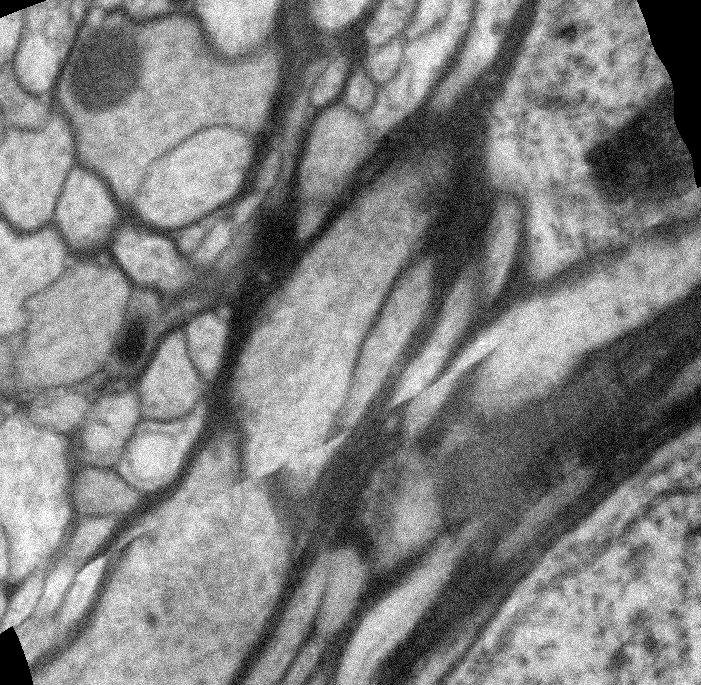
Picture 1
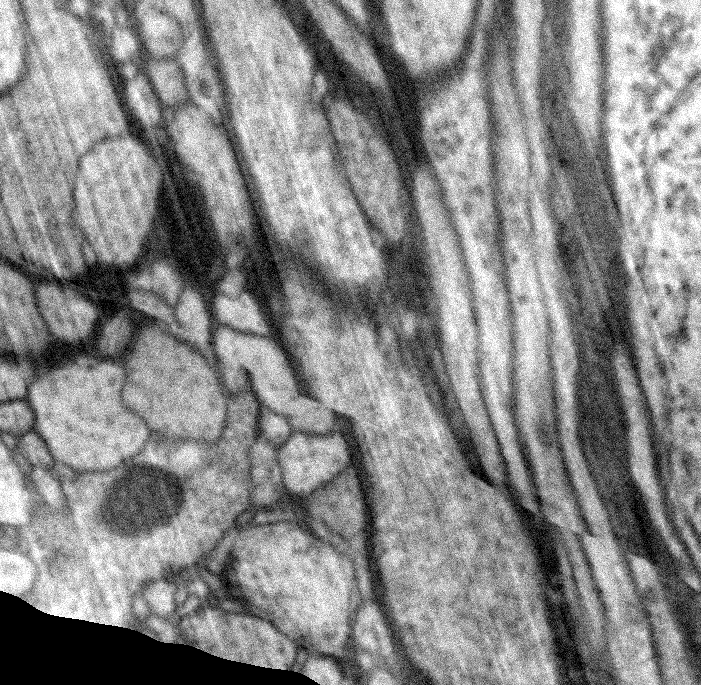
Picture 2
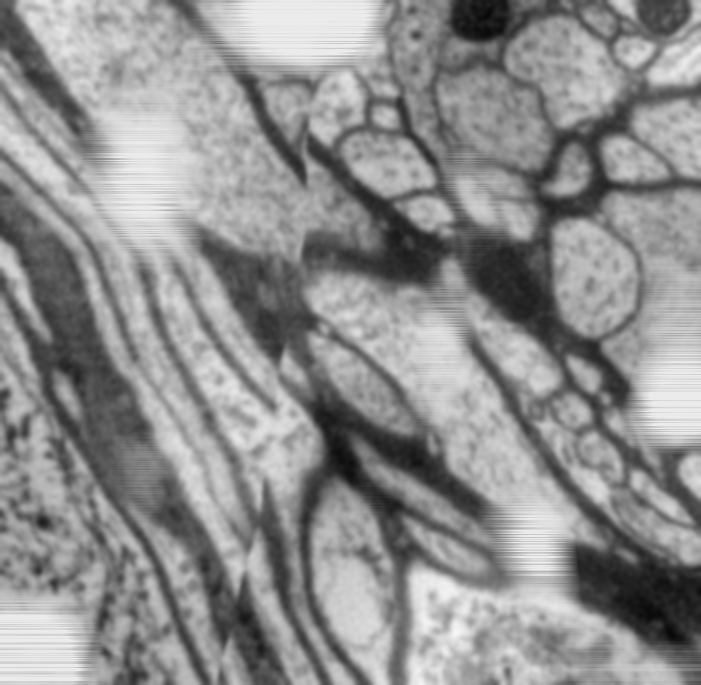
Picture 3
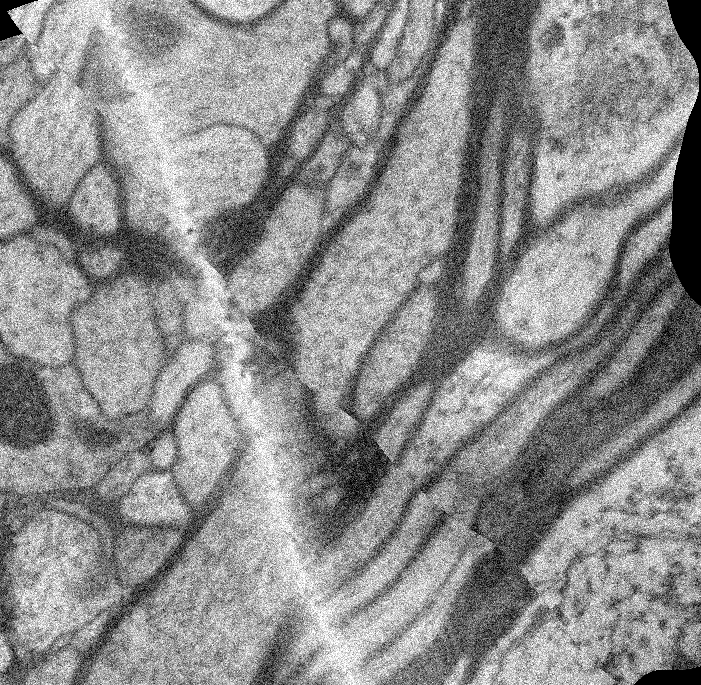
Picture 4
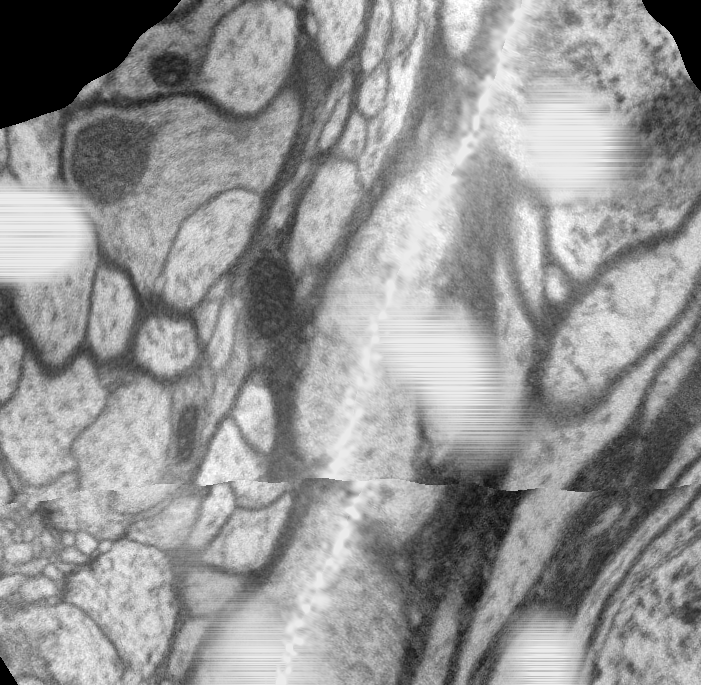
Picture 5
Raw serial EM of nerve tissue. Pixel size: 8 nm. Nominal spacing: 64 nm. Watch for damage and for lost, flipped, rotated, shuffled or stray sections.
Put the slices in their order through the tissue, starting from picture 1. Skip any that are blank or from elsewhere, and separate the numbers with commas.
1, 5, 3, 2, 4

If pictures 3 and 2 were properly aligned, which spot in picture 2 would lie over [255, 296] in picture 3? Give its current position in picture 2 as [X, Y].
[418, 332]

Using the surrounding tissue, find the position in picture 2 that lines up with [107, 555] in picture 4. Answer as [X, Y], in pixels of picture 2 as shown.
[317, 525]

